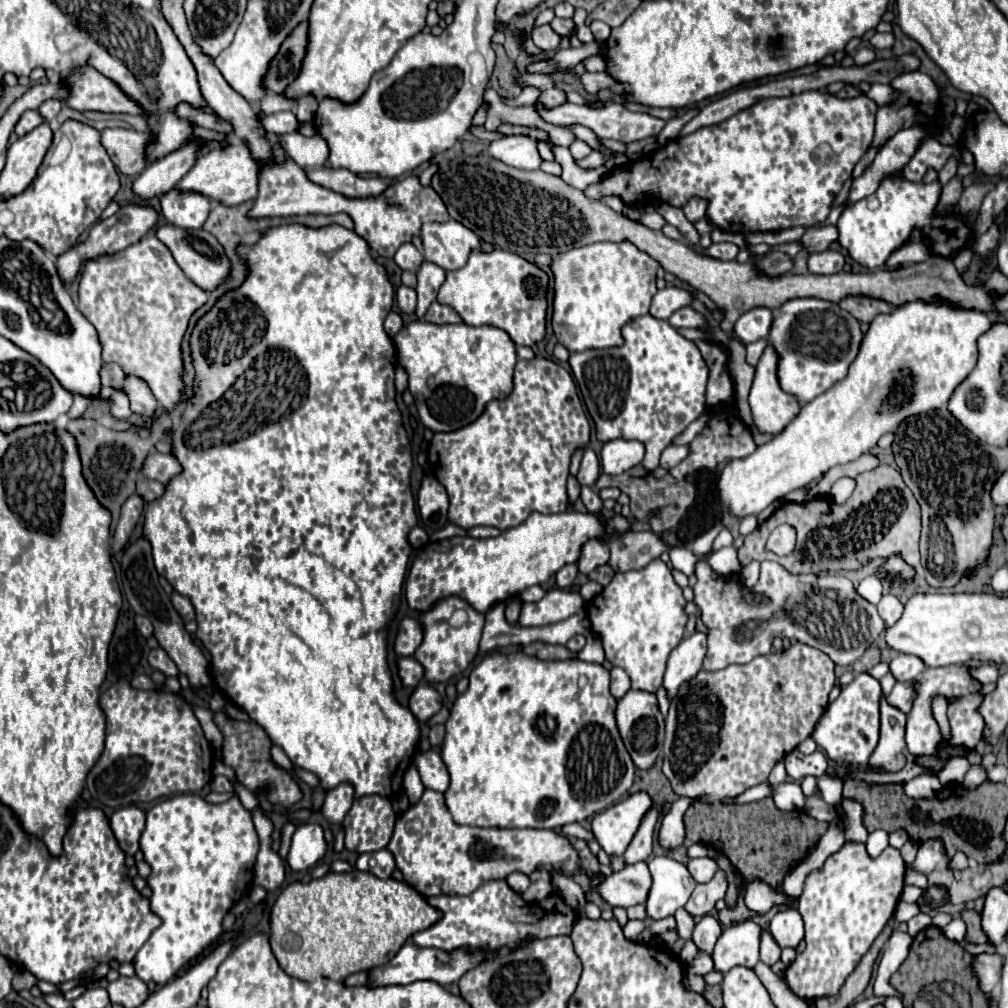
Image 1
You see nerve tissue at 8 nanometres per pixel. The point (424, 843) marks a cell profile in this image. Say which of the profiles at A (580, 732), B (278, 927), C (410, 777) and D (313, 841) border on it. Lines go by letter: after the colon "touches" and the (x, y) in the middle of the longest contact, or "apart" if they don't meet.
A: touches (490, 826)
B: touches (415, 889)
C: touches (418, 798)
D: apart

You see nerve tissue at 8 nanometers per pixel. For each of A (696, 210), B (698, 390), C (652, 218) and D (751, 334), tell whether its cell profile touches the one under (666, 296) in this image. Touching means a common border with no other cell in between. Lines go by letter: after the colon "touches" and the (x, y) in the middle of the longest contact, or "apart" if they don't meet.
A: apart
B: touches (657, 317)
C: apart
D: apart

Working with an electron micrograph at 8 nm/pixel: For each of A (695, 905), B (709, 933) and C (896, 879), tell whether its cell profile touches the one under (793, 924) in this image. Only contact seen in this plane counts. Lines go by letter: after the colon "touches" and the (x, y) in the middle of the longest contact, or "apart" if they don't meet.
A: apart
B: apart
C: touches (802, 920)

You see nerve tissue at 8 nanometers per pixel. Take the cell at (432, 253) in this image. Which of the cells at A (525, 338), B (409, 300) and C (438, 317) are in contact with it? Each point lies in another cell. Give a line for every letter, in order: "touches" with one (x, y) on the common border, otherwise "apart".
A: touches (466, 261)
B: apart
C: apart

